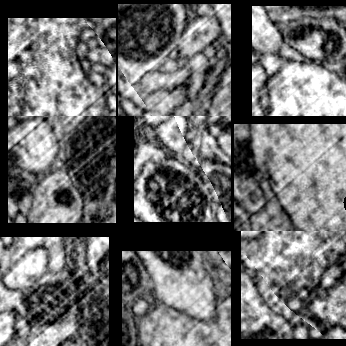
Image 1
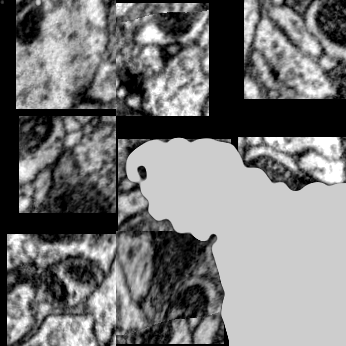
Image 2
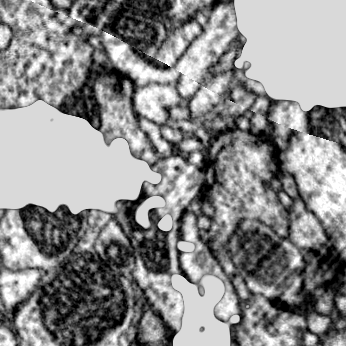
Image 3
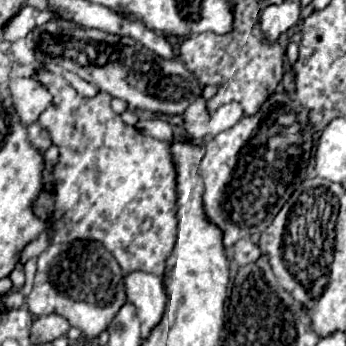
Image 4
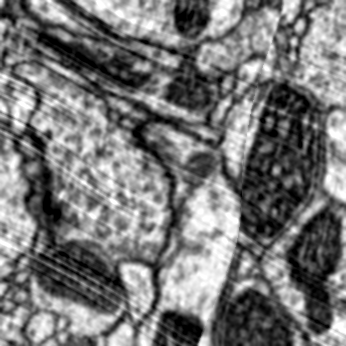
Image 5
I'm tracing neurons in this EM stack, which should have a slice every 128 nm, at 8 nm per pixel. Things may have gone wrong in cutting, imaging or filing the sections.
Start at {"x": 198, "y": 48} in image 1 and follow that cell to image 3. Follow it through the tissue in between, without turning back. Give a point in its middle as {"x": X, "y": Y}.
{"x": 176, "y": 44}

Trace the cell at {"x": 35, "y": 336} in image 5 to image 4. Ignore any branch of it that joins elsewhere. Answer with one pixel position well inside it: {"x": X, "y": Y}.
{"x": 43, "y": 330}

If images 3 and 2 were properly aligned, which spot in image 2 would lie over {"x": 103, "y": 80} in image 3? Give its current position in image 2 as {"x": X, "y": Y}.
{"x": 67, "y": 167}

